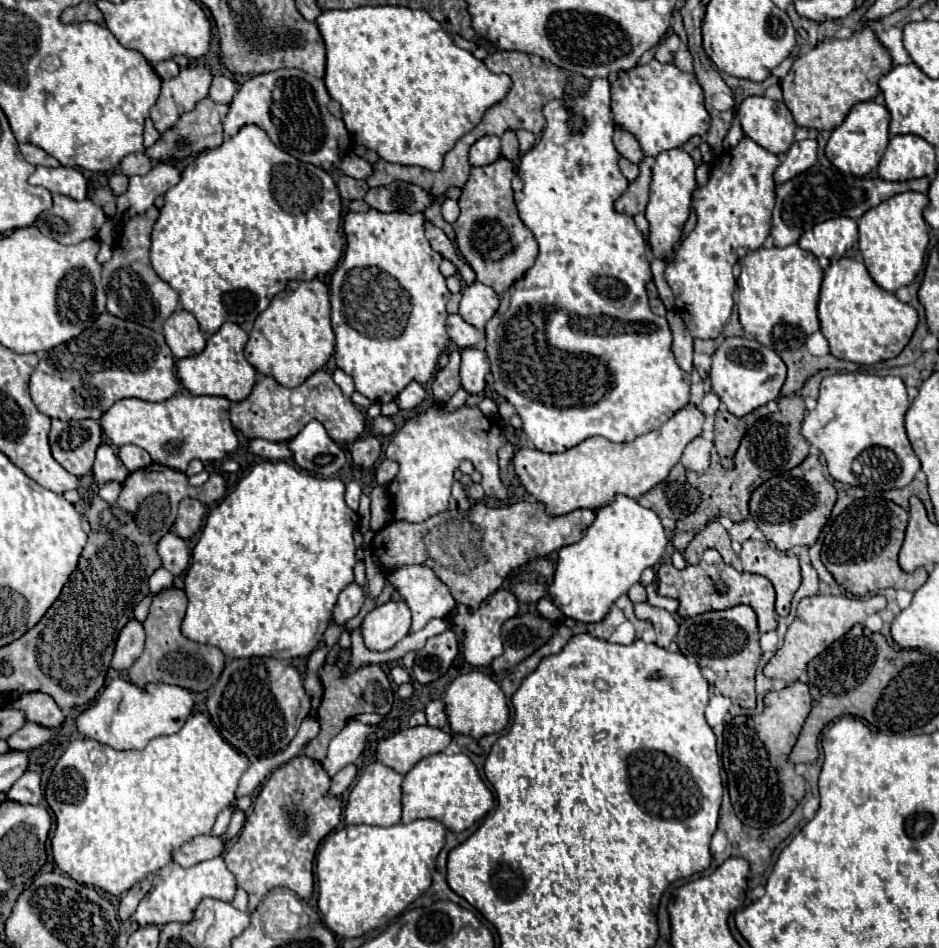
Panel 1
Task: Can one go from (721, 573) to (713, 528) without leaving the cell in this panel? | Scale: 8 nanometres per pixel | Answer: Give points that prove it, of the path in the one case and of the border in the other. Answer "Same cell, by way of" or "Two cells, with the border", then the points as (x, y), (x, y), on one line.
Two cells, with the border (688, 565), (697, 565), (709, 548), (717, 550), (723, 557), (725, 564), (732, 565)

